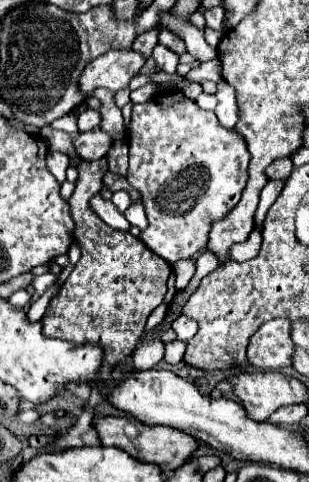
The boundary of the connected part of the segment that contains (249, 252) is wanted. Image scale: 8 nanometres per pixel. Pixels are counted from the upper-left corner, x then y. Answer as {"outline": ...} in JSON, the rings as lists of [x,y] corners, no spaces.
{"outline":[[[252,229],[250,237],[246,239],[246,243],[238,243],[230,249],[232,253],[232,259],[236,261],[246,261],[246,259],[252,259],[258,255],[258,249],[260,249],[260,231],[258,229]]]}

